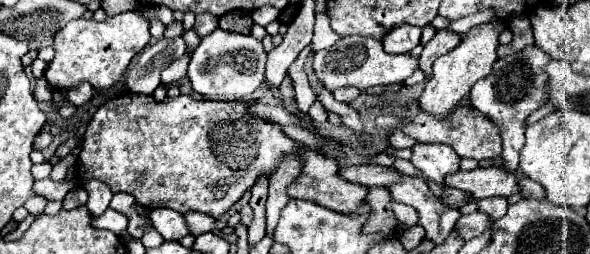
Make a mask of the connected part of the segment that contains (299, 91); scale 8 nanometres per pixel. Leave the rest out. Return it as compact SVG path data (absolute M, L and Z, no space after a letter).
M311 44L306 46L306 48L302 50L298 58L288 69L288 74L294 83L295 100L298 108L303 113L308 113L310 107L317 100L312 88L309 85L308 77L304 72L304 64L311 50Z

